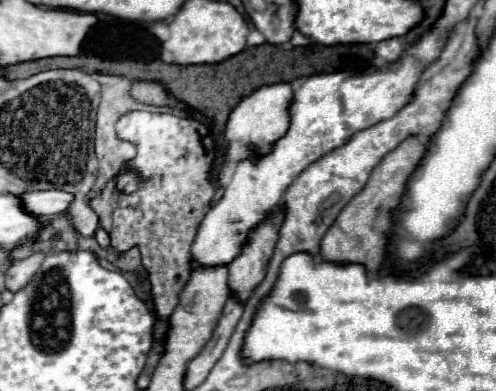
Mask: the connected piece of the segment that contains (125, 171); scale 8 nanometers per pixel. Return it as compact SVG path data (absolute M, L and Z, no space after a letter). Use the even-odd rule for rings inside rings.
M122 167L116 173L116 189L122 193L134 193L142 183L142 177L132 167Z

